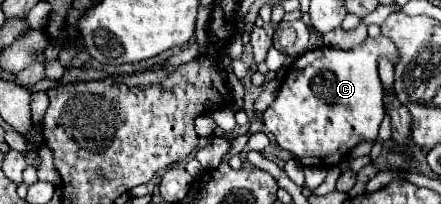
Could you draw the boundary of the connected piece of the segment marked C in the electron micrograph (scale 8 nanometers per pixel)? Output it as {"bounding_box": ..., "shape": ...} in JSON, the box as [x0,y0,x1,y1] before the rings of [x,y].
{"bounding_box":[264,35,400,169],"shape":[[[380,35],[380,37],[376,37],[376,39],[368,37],[362,45],[354,47],[354,49],[348,49],[348,51],[336,49],[336,47],[316,47],[316,49],[310,49],[310,51],[302,53],[300,57],[296,57],[294,63],[290,65],[288,73],[286,73],[284,79],[282,79],[278,97],[276,97],[274,103],[264,111],[264,125],[266,125],[266,129],[274,135],[278,147],[290,151],[302,165],[308,165],[308,167],[324,167],[324,169],[328,169],[328,167],[334,167],[334,165],[338,165],[340,161],[344,161],[344,157],[346,157],[346,155],[352,151],[352,147],[358,145],[360,141],[376,141],[380,123],[382,123],[382,119],[384,119],[384,89],[382,89],[382,81],[380,81],[380,77],[378,77],[378,59],[380,59],[380,57],[386,57],[386,59],[390,59],[392,63],[396,63],[396,61],[400,59],[398,47],[396,47],[388,37],[384,37],[384,35]]]}

